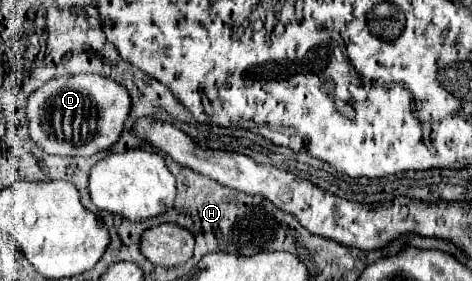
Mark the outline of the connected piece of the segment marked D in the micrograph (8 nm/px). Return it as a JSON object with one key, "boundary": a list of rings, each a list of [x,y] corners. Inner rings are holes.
{"boundary":[[[102,74],[60,76],[38,88],[28,100],[28,128],[32,140],[50,154],[92,156],[116,144],[130,116],[132,100],[124,84]]]}

